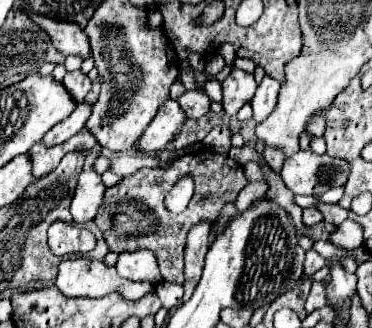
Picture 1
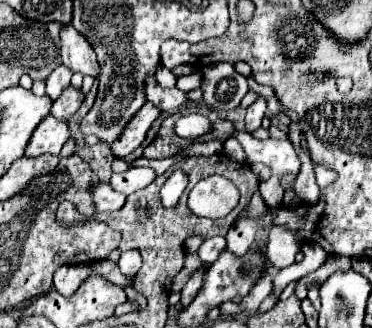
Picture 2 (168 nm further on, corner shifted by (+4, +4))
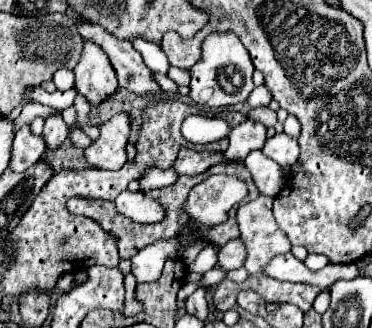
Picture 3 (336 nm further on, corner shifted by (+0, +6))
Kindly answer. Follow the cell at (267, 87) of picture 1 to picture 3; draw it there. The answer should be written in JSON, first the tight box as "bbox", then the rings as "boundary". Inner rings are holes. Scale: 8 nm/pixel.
{"bbox":[224,119,266,161],"boundary":[[[246,119],[244,123],[232,127],[228,141],[224,157],[228,161],[244,161],[252,149],[262,149],[266,141],[266,127],[254,119]]]}

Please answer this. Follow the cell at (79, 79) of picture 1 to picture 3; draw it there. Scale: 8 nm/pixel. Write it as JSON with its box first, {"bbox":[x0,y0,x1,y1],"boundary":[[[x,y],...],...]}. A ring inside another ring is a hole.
{"bbox":[44,111,68,149],"boundary":[[[56,111],[54,115],[50,115],[50,117],[46,119],[46,125],[44,125],[44,139],[46,139],[48,149],[60,147],[60,145],[64,143],[66,135],[68,135],[68,125],[64,123],[62,113]]]}

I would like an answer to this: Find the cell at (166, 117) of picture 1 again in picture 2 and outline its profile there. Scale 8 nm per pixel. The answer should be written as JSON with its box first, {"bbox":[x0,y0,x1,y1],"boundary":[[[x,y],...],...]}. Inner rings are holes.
{"bbox":[110,101,160,159],"boundary":[[[146,101],[144,107],[140,107],[140,111],[128,121],[128,127],[124,127],[124,131],[120,133],[120,139],[116,139],[116,143],[110,143],[112,155],[118,159],[124,159],[138,145],[142,145],[146,131],[150,129],[152,121],[158,119],[158,115],[160,115],[160,111],[152,103]]]}

